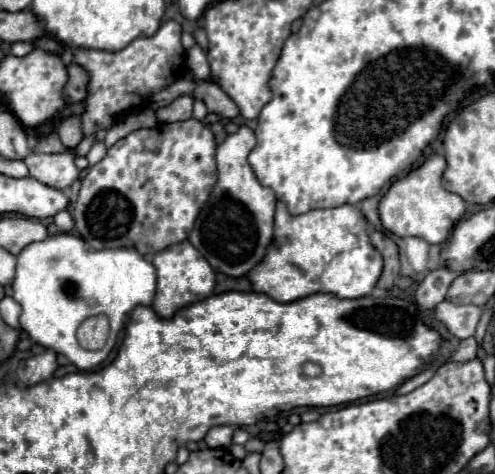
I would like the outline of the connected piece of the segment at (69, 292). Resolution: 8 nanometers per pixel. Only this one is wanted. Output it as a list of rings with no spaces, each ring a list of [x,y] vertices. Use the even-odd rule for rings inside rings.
[[[54,234],[46,240],[32,242],[28,244],[18,256],[16,256],[16,276],[12,282],[14,288],[14,300],[22,306],[20,314],[20,326],[28,336],[44,346],[50,348],[58,354],[64,354],[74,366],[80,370],[92,370],[98,364],[102,364],[110,350],[114,348],[114,342],[118,338],[118,332],[124,328],[124,322],[128,314],[136,306],[150,306],[152,304],[152,294],[156,294],[156,270],[150,260],[140,258],[136,250],[132,248],[116,248],[116,250],[90,250],[84,240],[76,234]],[[90,316],[108,316],[110,320],[110,336],[100,350],[84,350],[78,340],[76,340],[76,330],[78,326],[90,318]]]

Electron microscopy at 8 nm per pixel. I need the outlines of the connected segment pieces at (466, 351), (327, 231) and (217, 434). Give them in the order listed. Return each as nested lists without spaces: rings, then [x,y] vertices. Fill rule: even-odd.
[[[468,338],[468,340],[460,342],[456,352],[452,352],[446,362],[460,362],[460,364],[464,364],[464,362],[470,362],[474,358],[476,358],[476,340]]]
[[[284,202],[276,204],[274,238],[266,250],[266,256],[246,274],[252,282],[254,292],[262,292],[276,302],[292,302],[316,292],[328,292],[336,298],[362,298],[372,292],[382,272],[380,252],[374,250],[368,238],[368,226],[362,212],[350,204],[342,204],[328,210],[310,210],[292,216]]]
[[[214,426],[204,436],[204,444],[208,448],[228,448],[232,444],[232,426]]]

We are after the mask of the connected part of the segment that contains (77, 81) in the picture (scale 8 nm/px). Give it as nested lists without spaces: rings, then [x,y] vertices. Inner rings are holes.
[[[80,64],[68,66],[70,80],[66,84],[66,96],[70,102],[82,102],[88,96],[88,72]]]

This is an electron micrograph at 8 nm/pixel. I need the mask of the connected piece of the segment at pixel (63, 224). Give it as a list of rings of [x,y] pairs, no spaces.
[[[68,210],[58,212],[58,214],[54,216],[54,224],[56,224],[58,232],[70,232],[70,230],[74,228],[74,220],[72,220],[72,216],[70,216]]]

